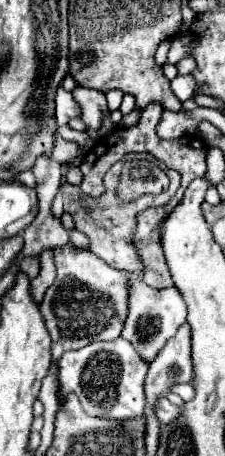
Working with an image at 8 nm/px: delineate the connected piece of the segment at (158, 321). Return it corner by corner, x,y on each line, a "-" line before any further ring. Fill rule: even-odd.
124,271
124,275
128,277
130,291
128,291
128,319
124,321
122,337
128,339
146,361
152,361
158,355
158,351
164,347
164,343
186,321
186,303
178,287
152,289
140,279
140,275
130,271

